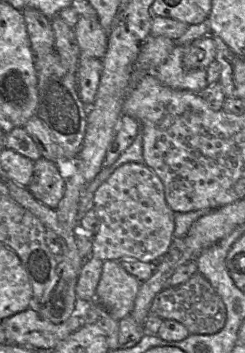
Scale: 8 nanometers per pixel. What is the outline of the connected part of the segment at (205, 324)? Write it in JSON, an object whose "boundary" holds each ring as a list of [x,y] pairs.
{"boundary":[[[196,272],[188,281],[175,287],[167,287],[159,292],[151,302],[149,315],[163,320],[174,320],[182,324],[190,334],[210,335],[219,332],[226,322],[226,307],[209,281]]]}

